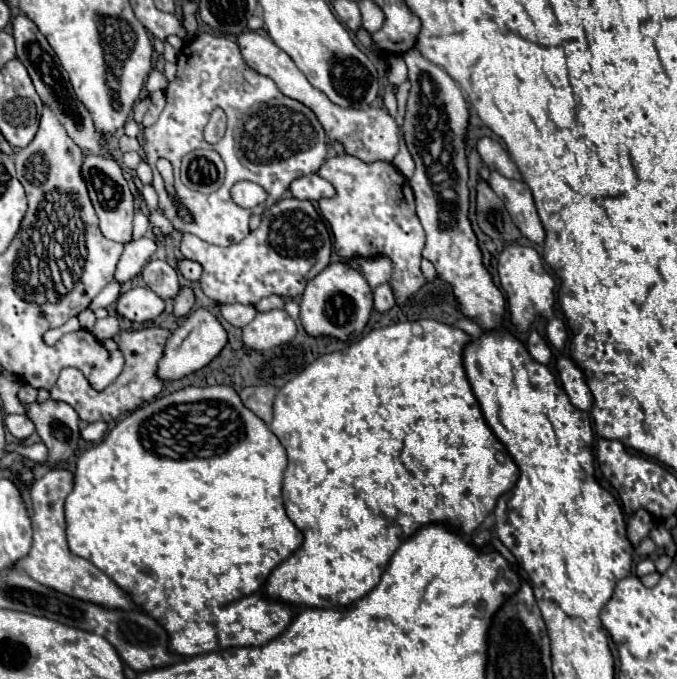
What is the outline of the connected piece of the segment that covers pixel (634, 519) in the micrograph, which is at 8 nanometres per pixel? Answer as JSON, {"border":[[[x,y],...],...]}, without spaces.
{"border":[[[639,510],[637,514],[633,514],[629,518],[629,522],[627,522],[627,534],[629,534],[629,540],[633,542],[635,548],[639,546],[639,542],[643,538],[649,536],[649,532],[651,532],[653,526],[655,526],[655,520],[645,510]]]}

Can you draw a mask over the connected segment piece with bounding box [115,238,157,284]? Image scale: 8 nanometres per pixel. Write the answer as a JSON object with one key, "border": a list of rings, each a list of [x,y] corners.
{"border":[[[139,238],[139,240],[133,240],[129,244],[125,244],[125,250],[117,262],[117,270],[115,270],[115,282],[119,284],[125,284],[129,282],[131,278],[135,278],[145,262],[151,258],[151,254],[157,250],[157,244],[149,238]]]}

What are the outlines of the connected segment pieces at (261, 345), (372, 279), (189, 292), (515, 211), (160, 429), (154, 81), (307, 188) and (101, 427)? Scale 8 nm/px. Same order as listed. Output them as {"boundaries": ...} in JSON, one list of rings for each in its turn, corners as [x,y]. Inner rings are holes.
{"boundaries":[[[[285,310],[259,312],[251,324],[243,328],[243,342],[253,350],[269,350],[293,340],[297,324]]],[[[379,254],[377,258],[355,258],[355,262],[359,264],[359,268],[371,288],[375,288],[383,282],[389,282],[389,278],[393,274],[393,262],[389,262],[389,258],[385,258],[385,254]]],[[[183,286],[181,292],[179,292],[179,296],[175,298],[175,310],[173,310],[173,314],[175,316],[185,316],[193,308],[193,304],[195,304],[193,288],[191,286]]],[[[491,172],[489,176],[491,188],[497,192],[497,196],[505,202],[505,208],[509,210],[515,226],[535,244],[543,244],[545,230],[541,226],[533,196],[529,186],[523,180],[509,180],[497,172]]],[[[187,386],[183,390],[165,394],[155,398],[153,402],[141,406],[123,418],[107,436],[85,450],[75,468],[75,488],[65,500],[65,520],[67,520],[67,542],[73,554],[91,560],[99,570],[103,570],[119,588],[129,592],[133,600],[155,620],[159,620],[169,630],[169,648],[171,652],[183,656],[197,656],[207,652],[217,652],[219,648],[231,646],[261,646],[273,638],[277,638],[293,620],[293,608],[287,602],[269,600],[263,592],[257,592],[265,586],[267,576],[275,566],[279,566],[285,558],[289,558],[303,542],[301,530],[287,518],[283,508],[281,484],[283,472],[287,468],[287,454],[279,438],[269,430],[269,426],[251,412],[239,398],[239,394],[231,386]]],[[[151,70],[151,74],[149,74],[149,80],[147,80],[145,88],[147,88],[149,92],[165,90],[165,88],[167,88],[167,78],[165,78],[165,74],[163,74],[163,72],[159,72],[159,70]]],[[[309,174],[309,176],[301,176],[301,178],[293,180],[289,190],[295,198],[311,200],[311,202],[319,200],[319,198],[331,198],[335,194],[333,186],[317,174]]],[[[95,422],[95,424],[89,424],[87,428],[81,430],[81,436],[89,442],[99,442],[107,432],[107,422]]]]}

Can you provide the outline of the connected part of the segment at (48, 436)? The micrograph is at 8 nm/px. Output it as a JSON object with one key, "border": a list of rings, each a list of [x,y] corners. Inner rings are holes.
{"border":[[[47,400],[43,404],[29,404],[27,416],[35,422],[37,434],[49,448],[49,462],[61,462],[75,454],[79,448],[79,416],[77,412],[65,404]]]}

